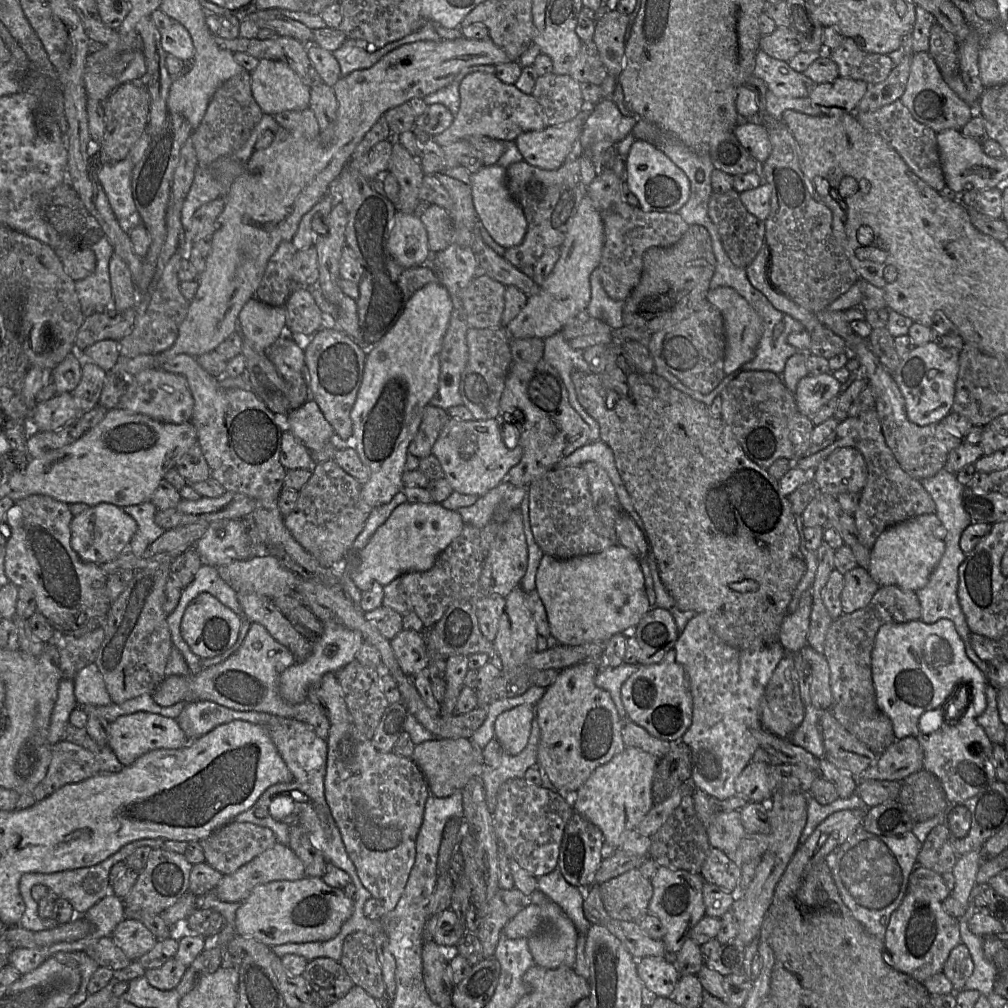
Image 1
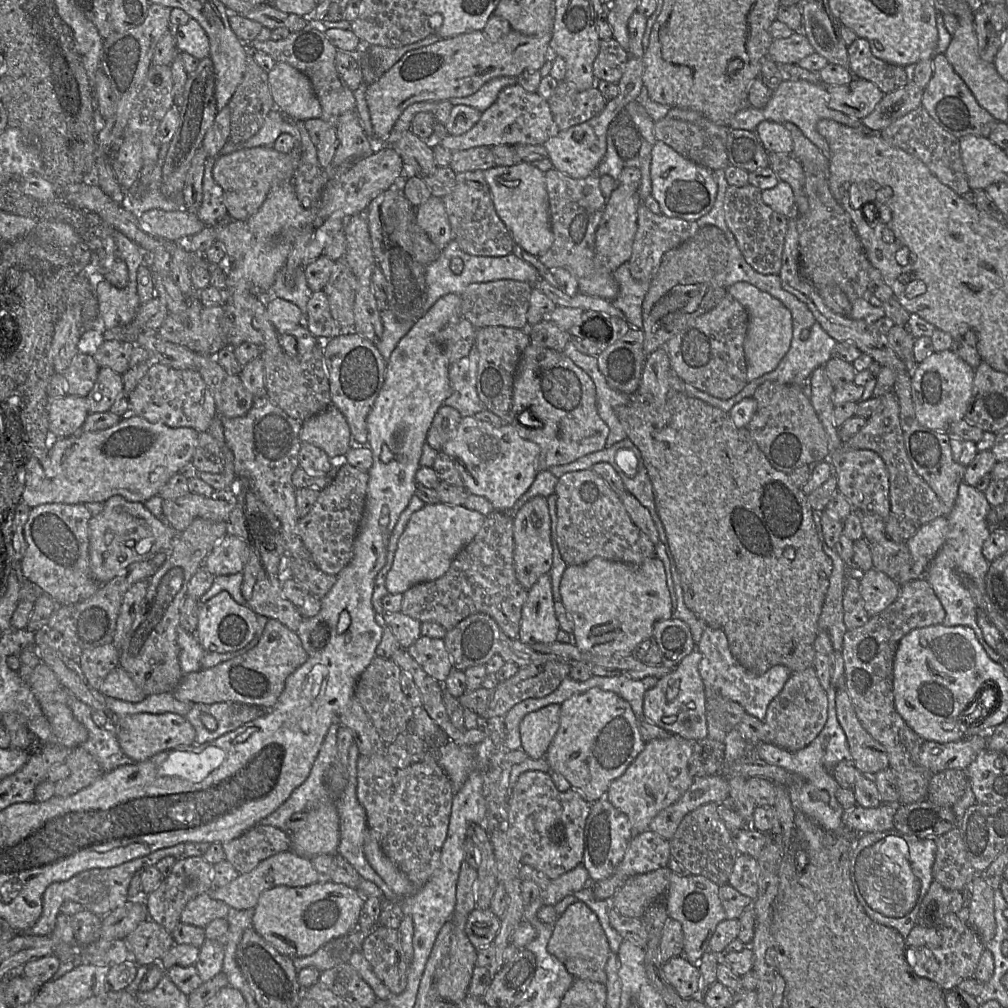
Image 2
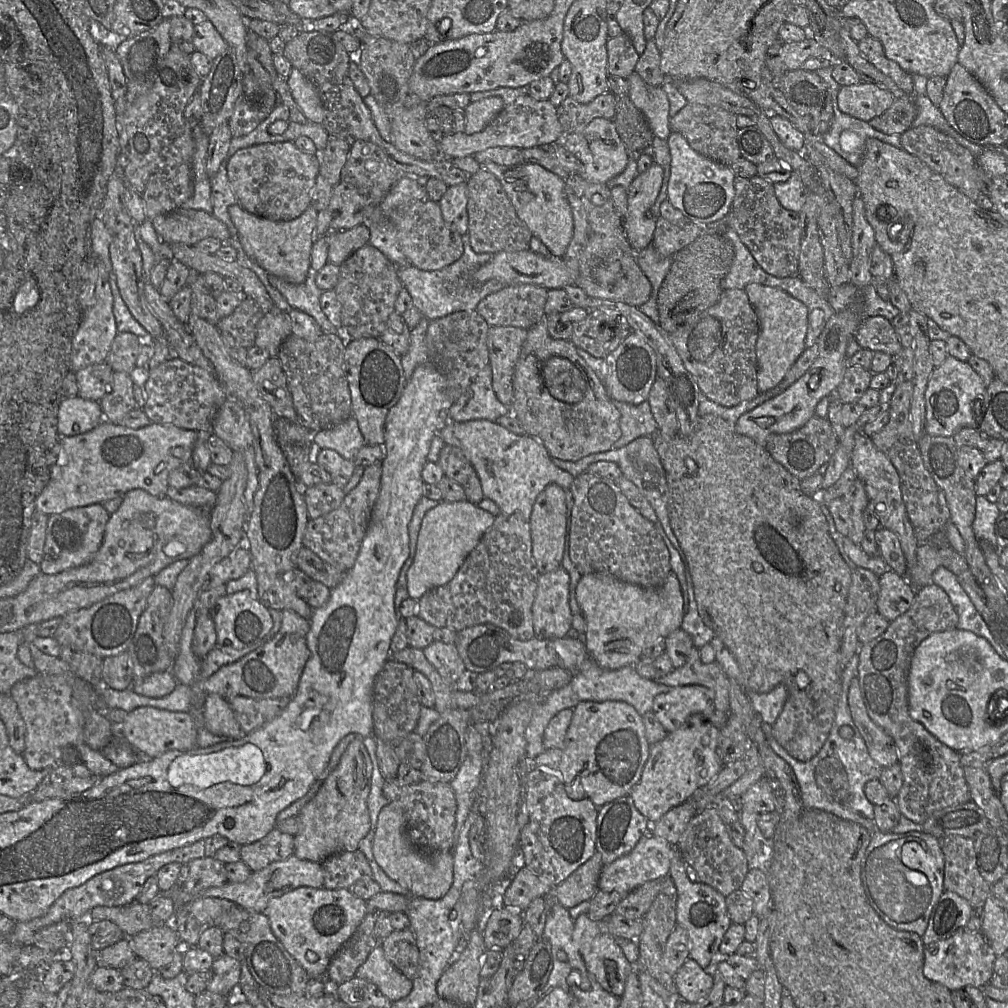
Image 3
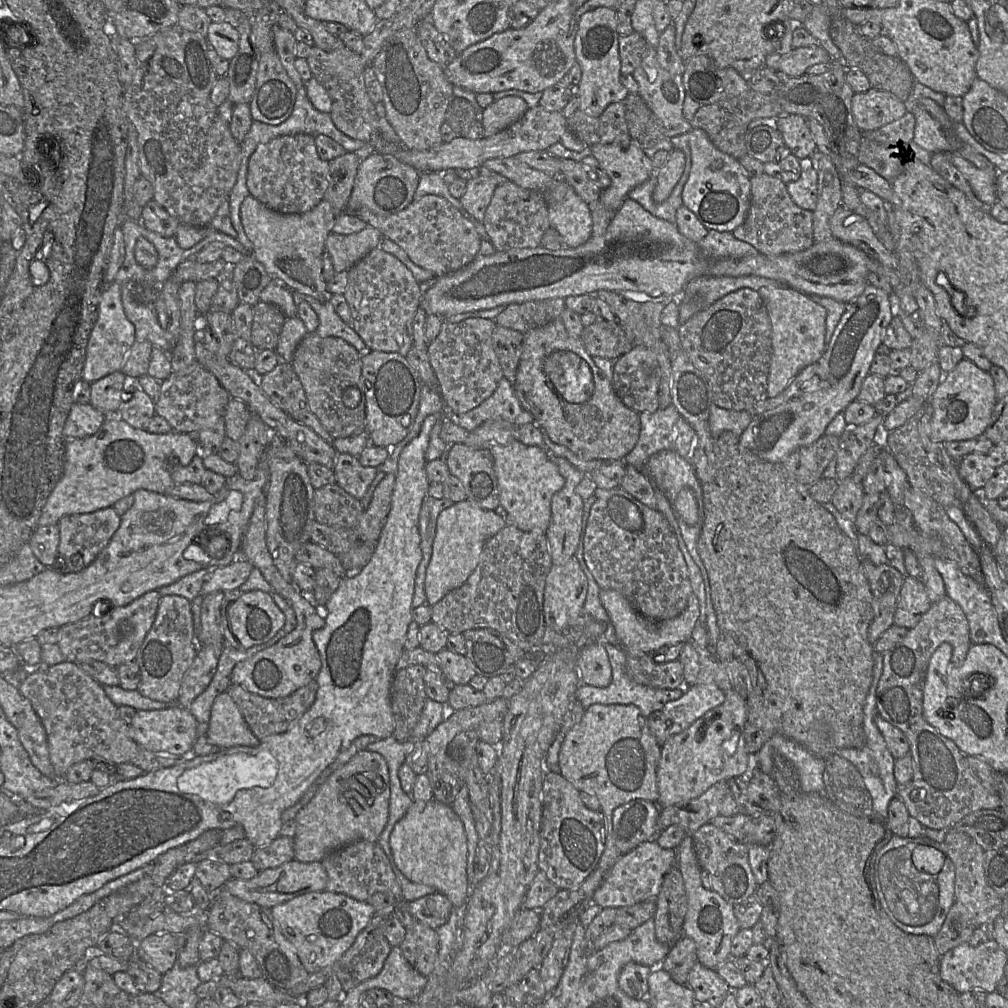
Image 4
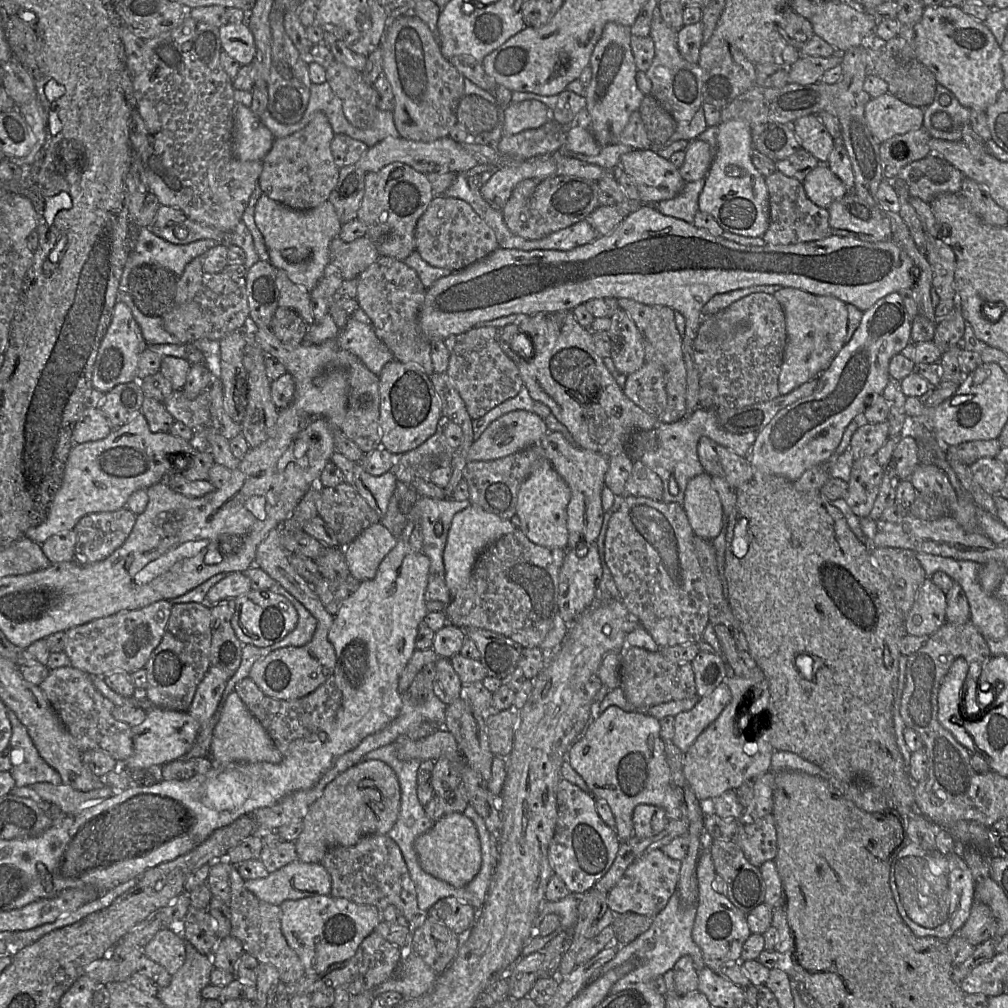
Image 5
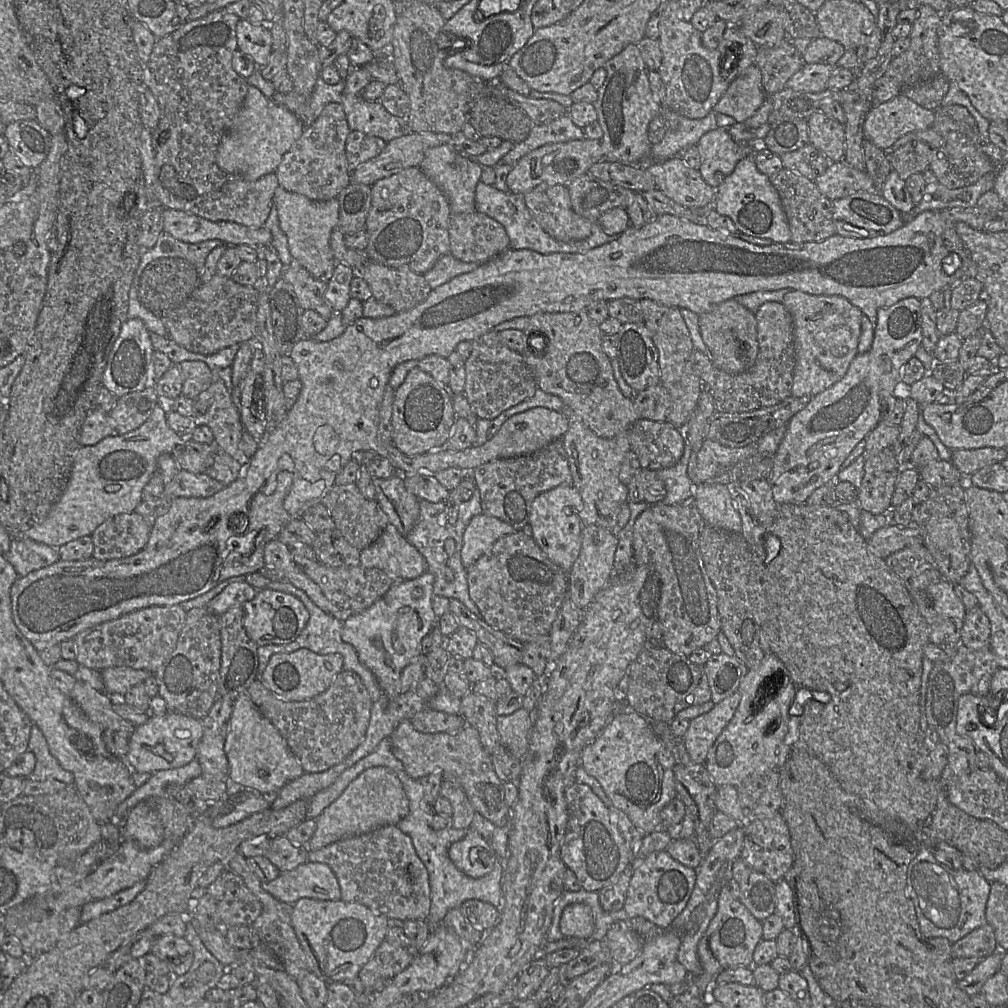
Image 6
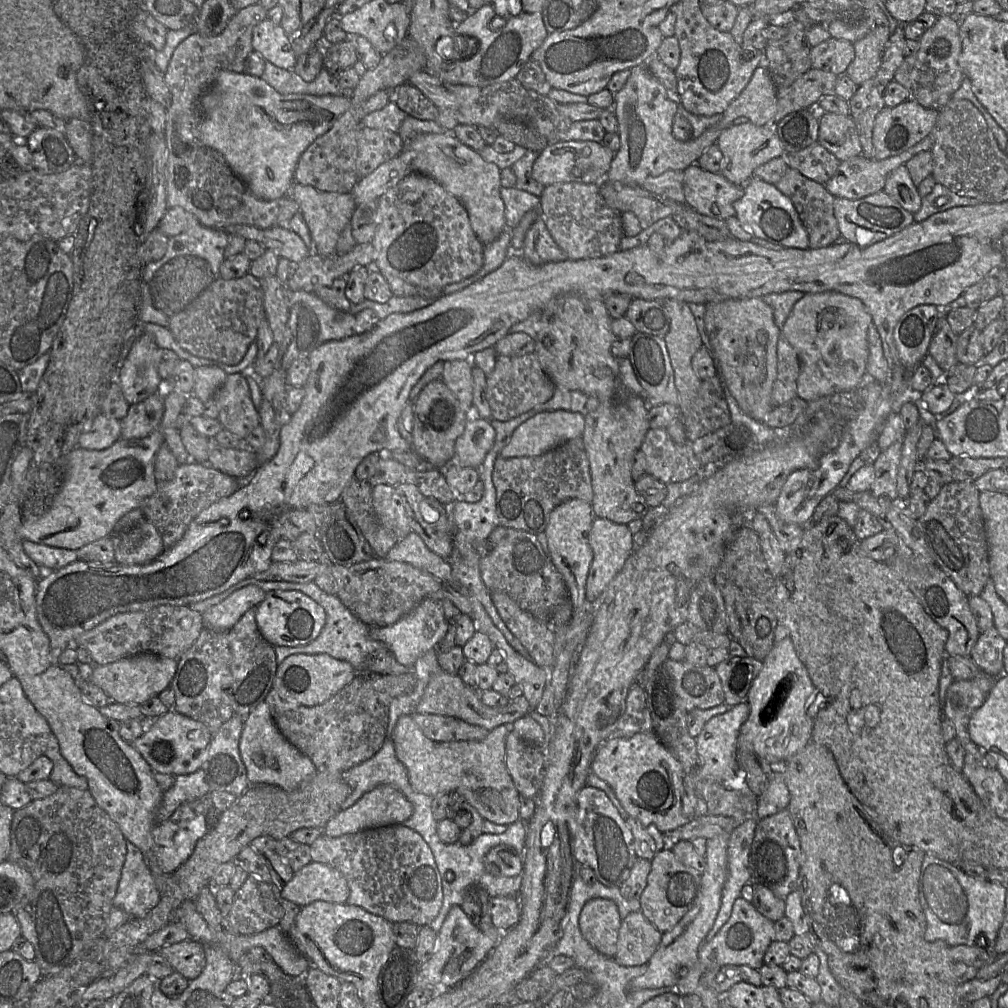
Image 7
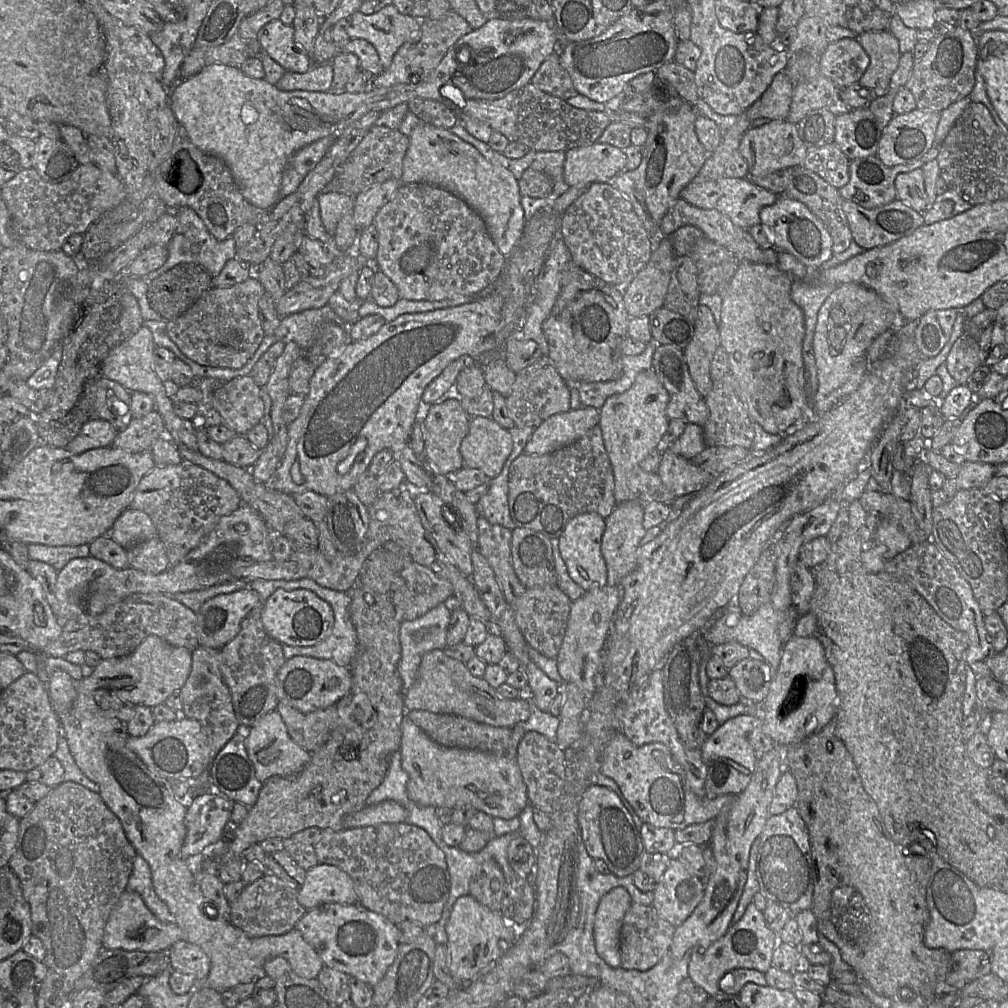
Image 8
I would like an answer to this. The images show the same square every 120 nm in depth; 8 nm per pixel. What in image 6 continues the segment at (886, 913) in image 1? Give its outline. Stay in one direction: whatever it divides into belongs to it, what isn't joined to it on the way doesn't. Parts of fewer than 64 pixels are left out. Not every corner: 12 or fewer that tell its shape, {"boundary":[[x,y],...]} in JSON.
{"boundary":[[926,846],[907,893],[926,938],[955,943],[988,923],[991,882]]}

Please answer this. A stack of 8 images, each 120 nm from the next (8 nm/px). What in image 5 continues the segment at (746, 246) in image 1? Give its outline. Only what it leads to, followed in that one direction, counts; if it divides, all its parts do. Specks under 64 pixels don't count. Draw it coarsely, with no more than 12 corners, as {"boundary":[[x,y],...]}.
{"boundary":[[765,177],[765,244],[796,244],[831,235],[828,209],[802,181]]}

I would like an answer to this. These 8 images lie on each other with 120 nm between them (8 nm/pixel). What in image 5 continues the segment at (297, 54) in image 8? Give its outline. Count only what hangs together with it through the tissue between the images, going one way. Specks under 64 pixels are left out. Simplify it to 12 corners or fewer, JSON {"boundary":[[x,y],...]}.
{"boundary":[[246,23],[219,27],[222,51],[241,65],[256,54]]}

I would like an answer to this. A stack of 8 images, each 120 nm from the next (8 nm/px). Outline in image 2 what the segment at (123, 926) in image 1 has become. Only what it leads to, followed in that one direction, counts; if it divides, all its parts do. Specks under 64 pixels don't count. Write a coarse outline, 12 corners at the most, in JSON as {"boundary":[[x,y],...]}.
{"boundary":[[147,919],[125,941],[138,965],[152,966],[176,944]]}

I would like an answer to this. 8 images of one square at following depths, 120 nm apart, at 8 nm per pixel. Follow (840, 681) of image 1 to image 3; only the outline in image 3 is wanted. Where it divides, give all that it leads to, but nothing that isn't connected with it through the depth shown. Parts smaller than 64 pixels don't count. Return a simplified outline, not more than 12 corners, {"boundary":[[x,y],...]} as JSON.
{"boundary":[[937,585],[860,645],[867,713],[895,741],[901,814],[971,801],[959,752],[909,713],[928,636],[957,628]]}

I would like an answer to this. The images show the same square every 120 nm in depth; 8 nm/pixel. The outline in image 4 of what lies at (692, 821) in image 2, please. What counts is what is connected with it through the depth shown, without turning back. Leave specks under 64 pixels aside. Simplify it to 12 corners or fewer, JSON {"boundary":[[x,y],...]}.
{"boundary":[[713,823],[691,835],[704,887],[732,905],[758,884],[748,845]]}

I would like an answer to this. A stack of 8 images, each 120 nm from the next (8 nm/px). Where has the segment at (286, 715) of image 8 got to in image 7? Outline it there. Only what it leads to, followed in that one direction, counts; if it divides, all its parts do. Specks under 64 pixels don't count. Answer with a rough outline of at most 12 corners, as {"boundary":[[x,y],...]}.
{"boundary":[[357,673],[317,706],[265,702],[317,771],[345,772],[386,737],[413,673]]}

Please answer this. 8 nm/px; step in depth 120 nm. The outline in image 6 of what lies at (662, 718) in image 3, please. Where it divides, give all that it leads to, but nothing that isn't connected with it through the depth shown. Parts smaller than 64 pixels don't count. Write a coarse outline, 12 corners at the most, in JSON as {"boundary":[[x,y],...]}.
{"boundary":[[736,692],[690,720],[683,740],[695,763],[733,718]]}

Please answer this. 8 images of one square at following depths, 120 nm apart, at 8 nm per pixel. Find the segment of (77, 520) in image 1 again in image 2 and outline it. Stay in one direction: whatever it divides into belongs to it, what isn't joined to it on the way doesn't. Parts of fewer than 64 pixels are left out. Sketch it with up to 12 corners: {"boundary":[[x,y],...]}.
{"boundary":[[120,495],[90,518],[100,585],[171,551],[179,532]]}

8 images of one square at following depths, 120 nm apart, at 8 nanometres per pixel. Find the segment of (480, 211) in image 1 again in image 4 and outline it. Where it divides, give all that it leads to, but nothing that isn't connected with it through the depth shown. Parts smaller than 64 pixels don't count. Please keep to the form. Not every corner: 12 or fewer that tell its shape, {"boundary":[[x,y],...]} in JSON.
{"boundary":[[515,156],[483,166],[537,191],[564,248],[592,237],[588,204],[561,177]]}

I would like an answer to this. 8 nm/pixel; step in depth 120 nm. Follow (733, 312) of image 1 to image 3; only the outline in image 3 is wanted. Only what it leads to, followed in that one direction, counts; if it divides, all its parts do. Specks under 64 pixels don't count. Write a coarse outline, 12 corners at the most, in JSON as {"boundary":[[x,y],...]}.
{"boundary":[[744,288],[759,320],[757,386],[783,381],[805,351],[808,308]]}

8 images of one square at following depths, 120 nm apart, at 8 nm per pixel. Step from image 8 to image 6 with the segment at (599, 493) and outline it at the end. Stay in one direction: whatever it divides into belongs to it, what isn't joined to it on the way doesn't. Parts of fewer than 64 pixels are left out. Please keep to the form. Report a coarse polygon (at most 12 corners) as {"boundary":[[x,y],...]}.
{"boundary":[[561,440],[470,476],[483,513],[515,530],[541,493],[573,486]]}

